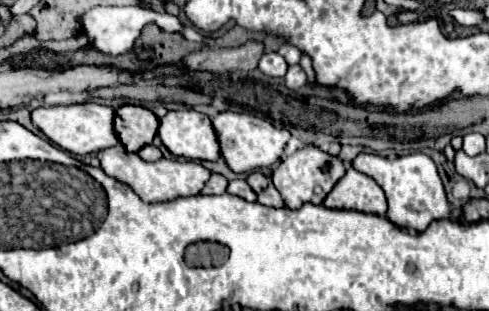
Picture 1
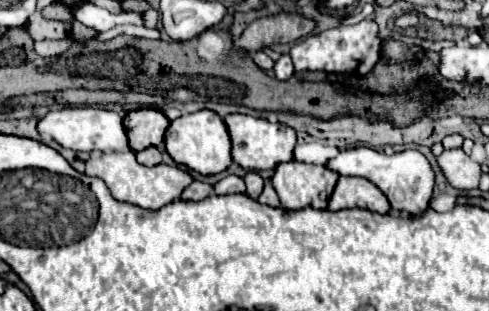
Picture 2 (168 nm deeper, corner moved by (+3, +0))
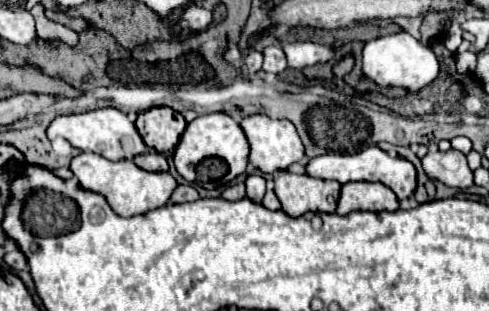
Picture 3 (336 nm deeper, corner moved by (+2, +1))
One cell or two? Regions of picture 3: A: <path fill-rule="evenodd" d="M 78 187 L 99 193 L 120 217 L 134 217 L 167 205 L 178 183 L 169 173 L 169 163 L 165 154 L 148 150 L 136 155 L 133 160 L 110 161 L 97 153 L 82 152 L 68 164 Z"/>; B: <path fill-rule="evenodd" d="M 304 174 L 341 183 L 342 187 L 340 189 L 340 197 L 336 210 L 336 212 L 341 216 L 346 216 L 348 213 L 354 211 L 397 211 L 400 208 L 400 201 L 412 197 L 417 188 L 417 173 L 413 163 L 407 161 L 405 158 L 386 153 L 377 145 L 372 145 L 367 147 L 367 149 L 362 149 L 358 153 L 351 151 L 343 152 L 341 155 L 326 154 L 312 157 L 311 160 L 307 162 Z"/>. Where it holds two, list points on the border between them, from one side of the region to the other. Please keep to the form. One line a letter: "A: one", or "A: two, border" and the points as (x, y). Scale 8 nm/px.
A: two, border (132, 161), (145, 170), (168, 172)
B: two, border (342, 186), (346, 182), (356, 180), (382, 182), (400, 200)

